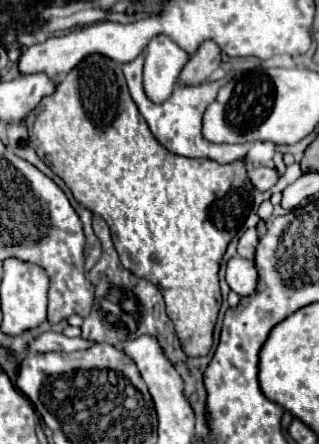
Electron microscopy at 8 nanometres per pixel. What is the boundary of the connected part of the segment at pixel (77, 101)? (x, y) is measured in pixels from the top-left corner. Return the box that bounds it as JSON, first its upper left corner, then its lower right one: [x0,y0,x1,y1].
[29,56,253,356]

